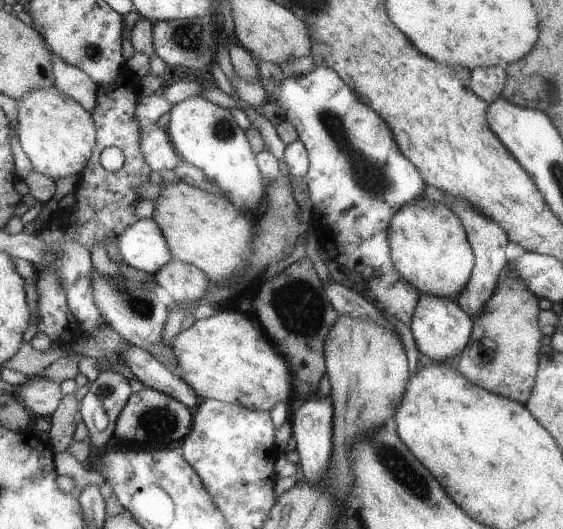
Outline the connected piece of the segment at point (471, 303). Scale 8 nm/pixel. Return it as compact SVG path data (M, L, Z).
M429 186L425 190L425 197L431 201L446 205L450 207L463 222L468 238L472 244L473 251L476 253L476 266L472 271L472 278L469 280L468 286L465 288L463 294L460 295L458 303L468 314L473 317L478 316L484 310L485 304L493 297L496 292L497 284L501 274L507 272L507 245L509 245L508 231L491 219L485 212L478 208L473 202L468 199L454 198L450 196L445 190L439 189L435 186Z

